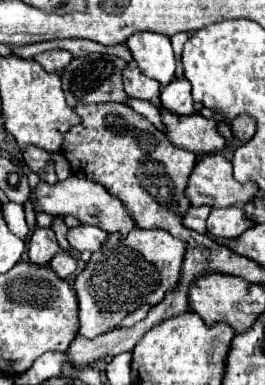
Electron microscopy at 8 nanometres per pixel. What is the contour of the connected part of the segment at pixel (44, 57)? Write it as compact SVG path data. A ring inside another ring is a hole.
M51 50L51 52L41 52L37 54L33 60L39 62L43 66L43 70L47 72L61 72L63 66L67 66L67 62L71 62L71 54L67 50Z

